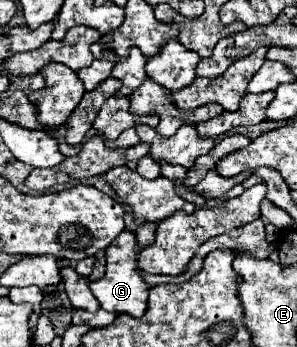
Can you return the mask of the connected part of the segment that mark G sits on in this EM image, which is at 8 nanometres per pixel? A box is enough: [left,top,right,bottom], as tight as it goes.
[90,232,148,318]

